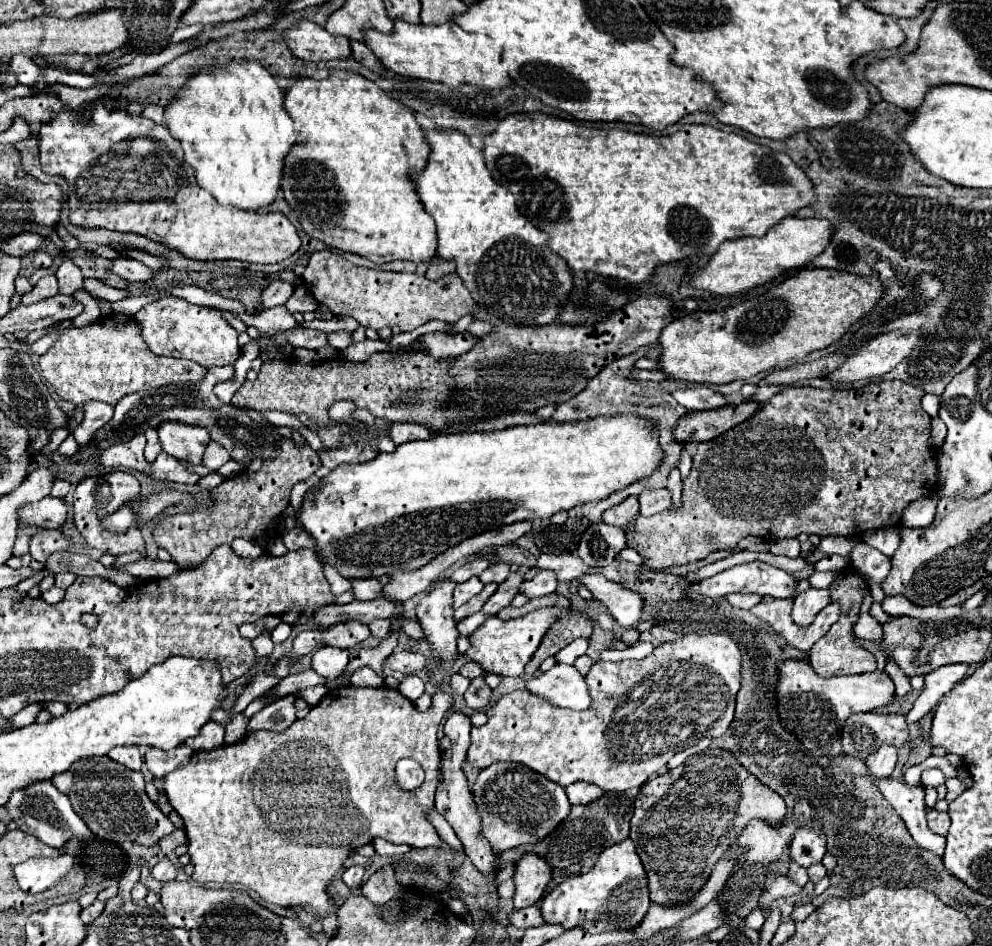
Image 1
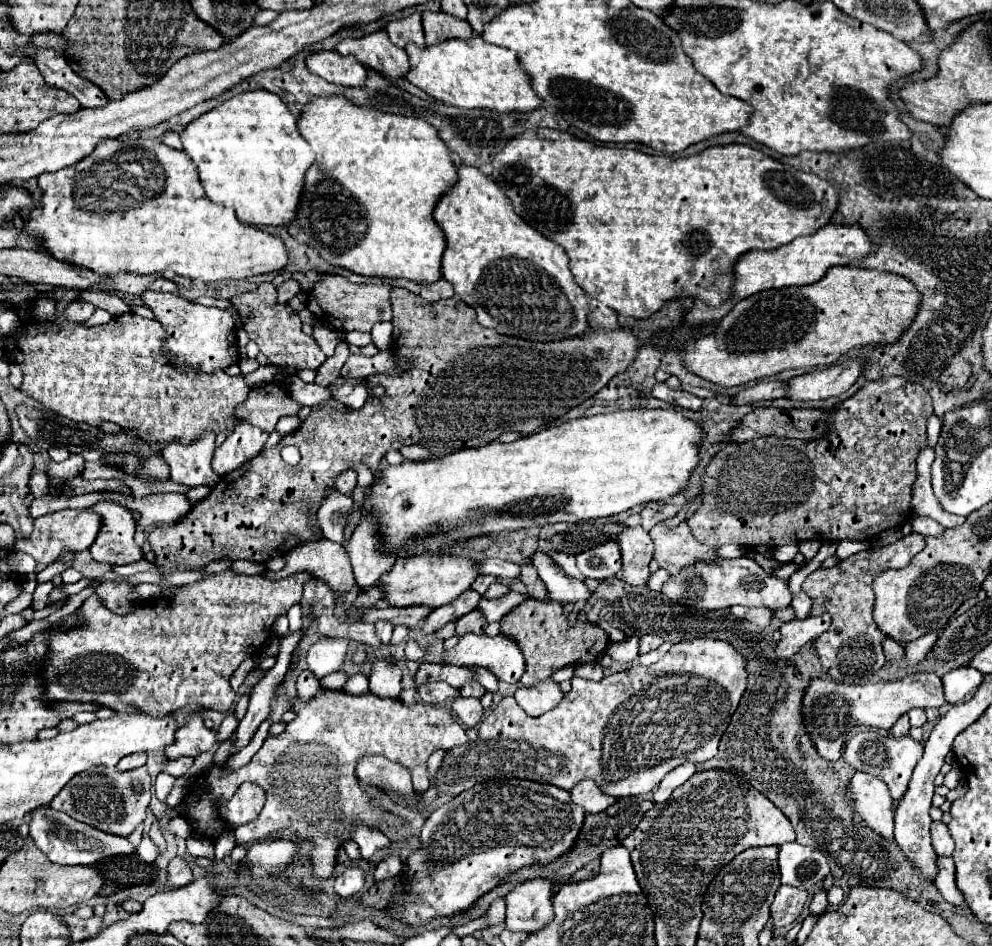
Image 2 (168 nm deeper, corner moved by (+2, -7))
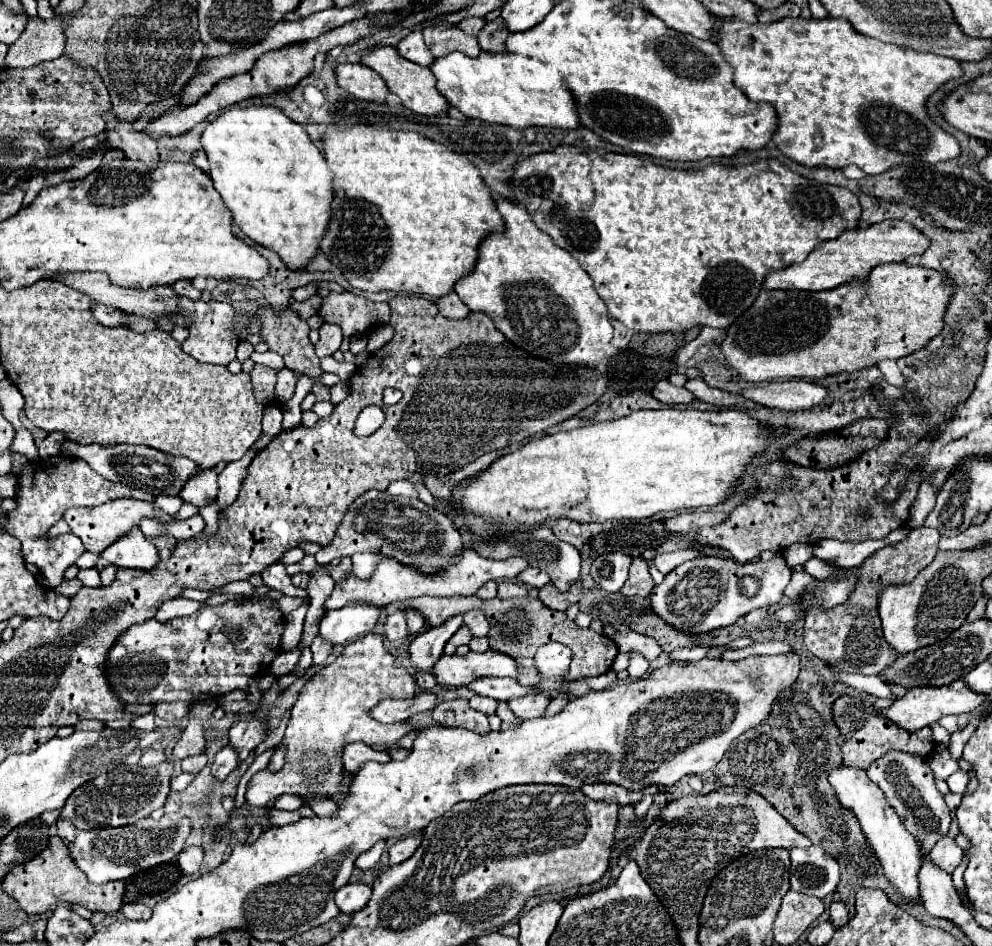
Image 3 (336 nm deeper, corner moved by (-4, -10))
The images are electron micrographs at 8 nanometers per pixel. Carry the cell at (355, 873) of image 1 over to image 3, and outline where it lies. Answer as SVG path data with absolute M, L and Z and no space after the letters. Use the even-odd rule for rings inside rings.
M348 882L346 886L342 886L342 888L336 892L336 906L338 906L340 912L344 912L344 914L358 912L358 910L362 910L362 908L368 904L370 892L372 892L372 888L370 888L368 884Z

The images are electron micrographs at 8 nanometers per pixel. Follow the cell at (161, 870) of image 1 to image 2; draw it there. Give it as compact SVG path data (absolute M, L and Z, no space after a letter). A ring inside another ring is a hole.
M174 857L168 863L166 879L168 879L170 887L184 887L186 883L190 883L192 881L192 873L190 873L190 867L186 865L186 861L182 861L180 857Z

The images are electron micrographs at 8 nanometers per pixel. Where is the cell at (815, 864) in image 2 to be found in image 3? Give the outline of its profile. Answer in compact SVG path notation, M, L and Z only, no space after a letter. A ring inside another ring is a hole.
M810 846L806 850L792 848L790 854L792 890L816 898L826 898L836 890L836 884L840 880L840 866L820 846Z

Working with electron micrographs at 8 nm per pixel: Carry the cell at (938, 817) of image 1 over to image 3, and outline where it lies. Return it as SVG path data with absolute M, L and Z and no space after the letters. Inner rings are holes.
M944 836L936 844L936 848L932 848L928 852L928 860L932 860L932 864L936 864L940 870L944 870L948 874L952 874L956 870L962 856L964 856L964 850L950 836Z

